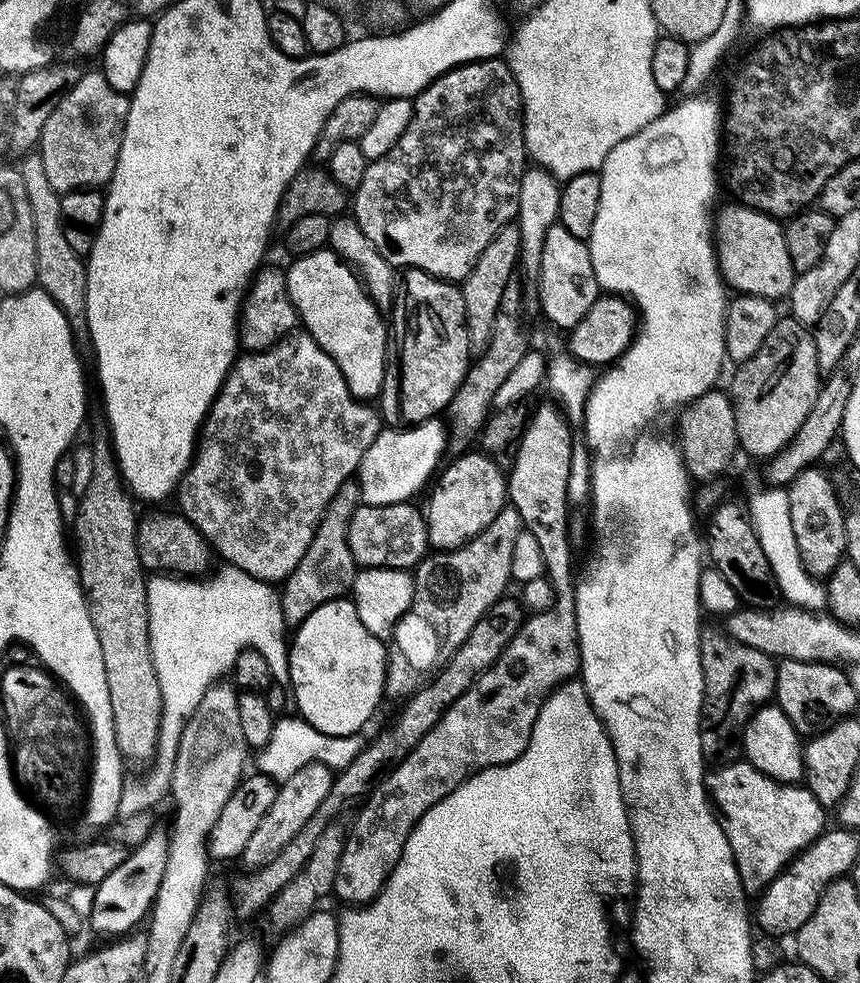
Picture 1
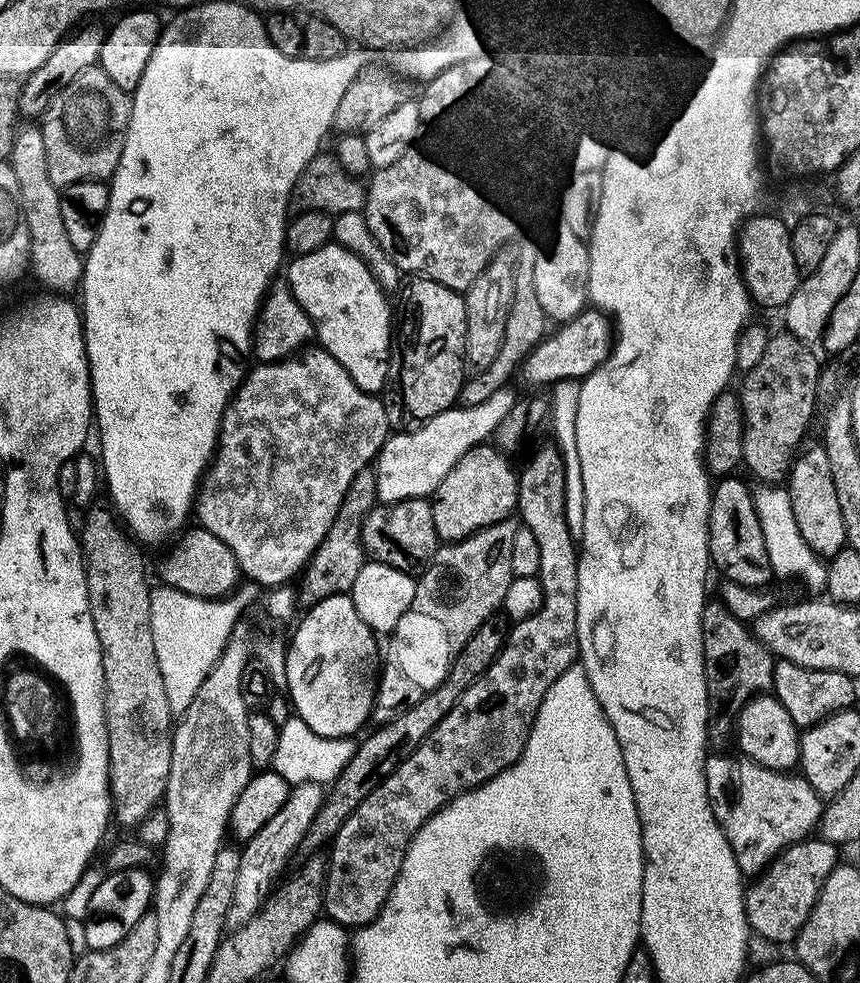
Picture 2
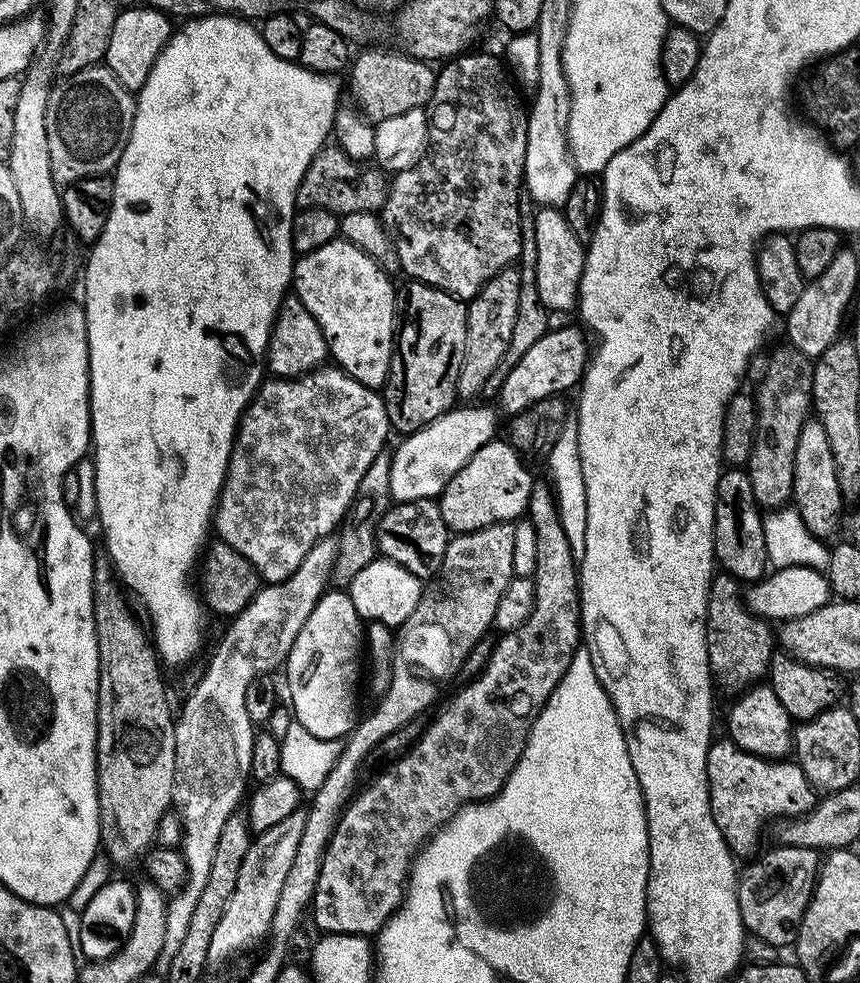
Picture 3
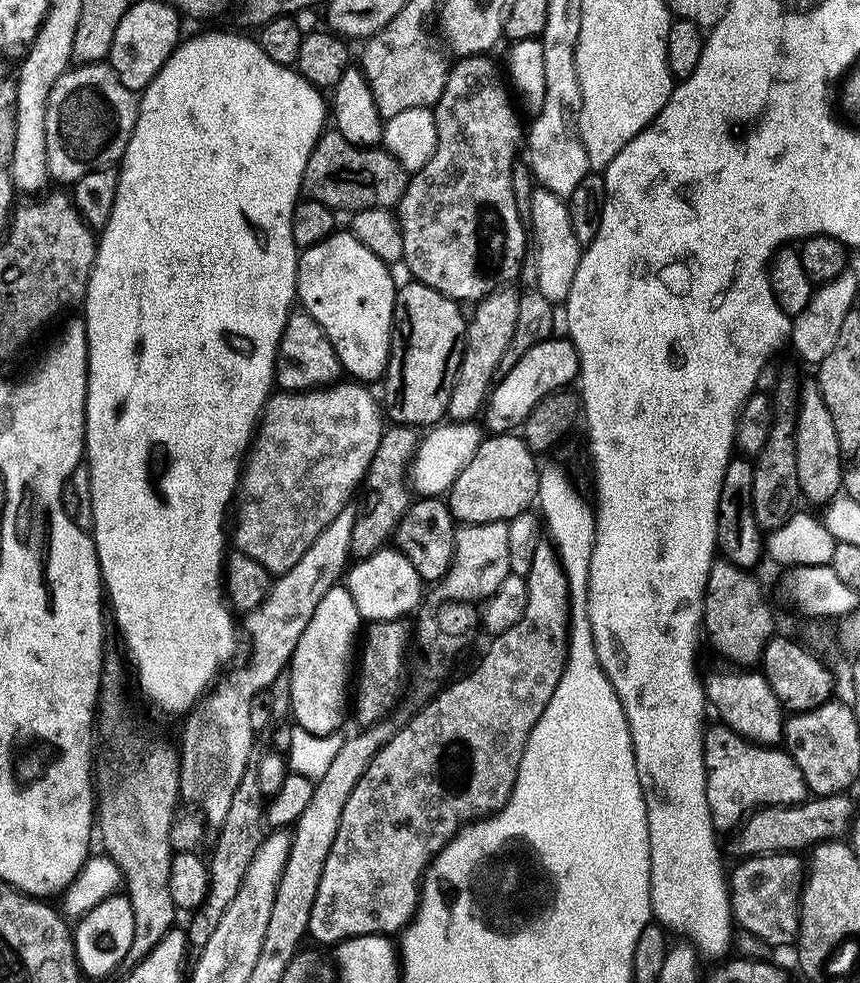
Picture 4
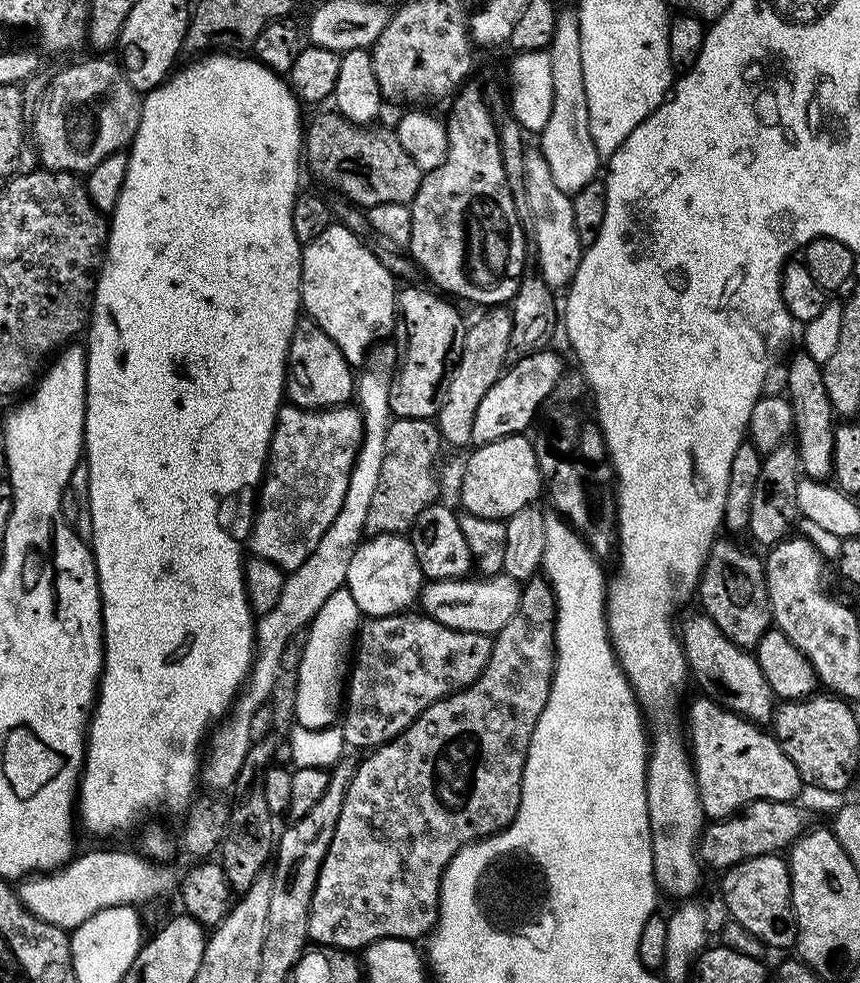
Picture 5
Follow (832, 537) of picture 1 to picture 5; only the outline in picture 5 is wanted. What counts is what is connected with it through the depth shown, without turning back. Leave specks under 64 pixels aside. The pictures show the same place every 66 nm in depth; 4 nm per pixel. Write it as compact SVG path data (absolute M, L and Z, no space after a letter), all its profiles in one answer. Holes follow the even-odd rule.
M797 350L792 357L787 358L786 365L786 397L793 408L794 443L800 456L801 473L809 480L827 481L832 476L837 421L830 406L830 398L826 398L823 367L803 350Z

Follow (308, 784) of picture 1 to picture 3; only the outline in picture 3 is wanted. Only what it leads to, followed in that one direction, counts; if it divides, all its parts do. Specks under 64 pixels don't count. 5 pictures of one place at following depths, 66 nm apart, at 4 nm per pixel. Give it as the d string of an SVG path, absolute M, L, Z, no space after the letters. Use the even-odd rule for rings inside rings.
M297 810L290 818L278 822L278 826L270 826L270 830L259 833L253 839L250 850L246 850L246 858L238 869L238 882L234 886L234 894L230 894L230 902L226 902L226 910L222 910L222 918L214 929L214 938L210 938L209 965L224 964L235 958L239 952L252 948L268 935L268 927L274 918L274 906L278 906L278 894L282 894L282 885L286 883L286 873L294 863L294 853L298 851L298 838L302 838L302 826L306 824L304 812Z

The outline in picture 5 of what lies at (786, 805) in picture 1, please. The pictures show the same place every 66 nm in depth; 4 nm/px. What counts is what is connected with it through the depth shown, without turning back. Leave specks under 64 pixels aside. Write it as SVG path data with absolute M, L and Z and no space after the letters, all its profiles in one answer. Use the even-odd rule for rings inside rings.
M699 698L688 708L686 716L686 744L692 757L692 769L696 775L696 789L700 795L700 805L705 817L715 822L723 820L752 804L755 800L787 800L797 799L802 781L798 774L798 766L786 758L786 750L778 746L776 737L761 725L741 716L739 712L731 712L729 708L721 708L707 698Z

